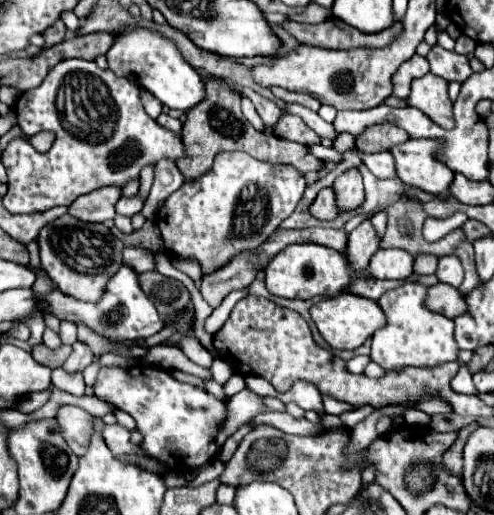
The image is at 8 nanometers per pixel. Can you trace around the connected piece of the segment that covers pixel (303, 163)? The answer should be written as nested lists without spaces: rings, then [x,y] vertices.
[[[221,78],[205,80],[205,90],[207,90],[207,98],[187,112],[187,122],[183,124],[185,156],[181,160],[177,160],[177,168],[181,170],[185,180],[195,180],[201,174],[205,174],[211,168],[213,158],[219,152],[237,152],[237,150],[247,152],[255,160],[263,160],[263,162],[271,162],[271,164],[289,164],[289,166],[297,168],[297,172],[301,172],[301,174],[317,172],[321,168],[323,162],[319,158],[315,158],[307,150],[307,146],[289,142],[275,134],[257,132],[243,116],[241,96],[233,90],[233,86],[227,80],[221,80]]]

